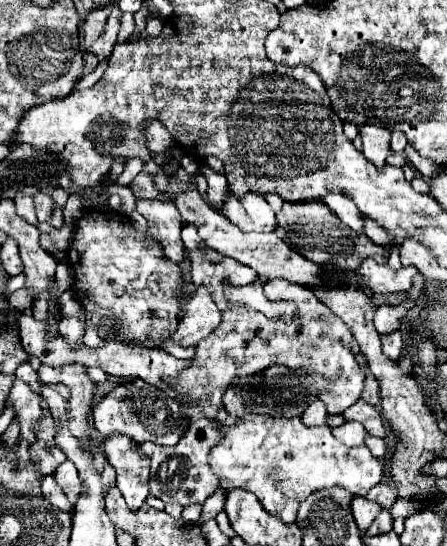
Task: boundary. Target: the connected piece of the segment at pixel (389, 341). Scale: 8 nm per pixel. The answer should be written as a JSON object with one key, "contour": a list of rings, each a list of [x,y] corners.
{"contour":[[[396,330],[394,334],[384,334],[382,336],[382,348],[384,348],[384,354],[392,360],[398,360],[400,358],[400,350],[402,350],[402,336],[400,332]]]}

